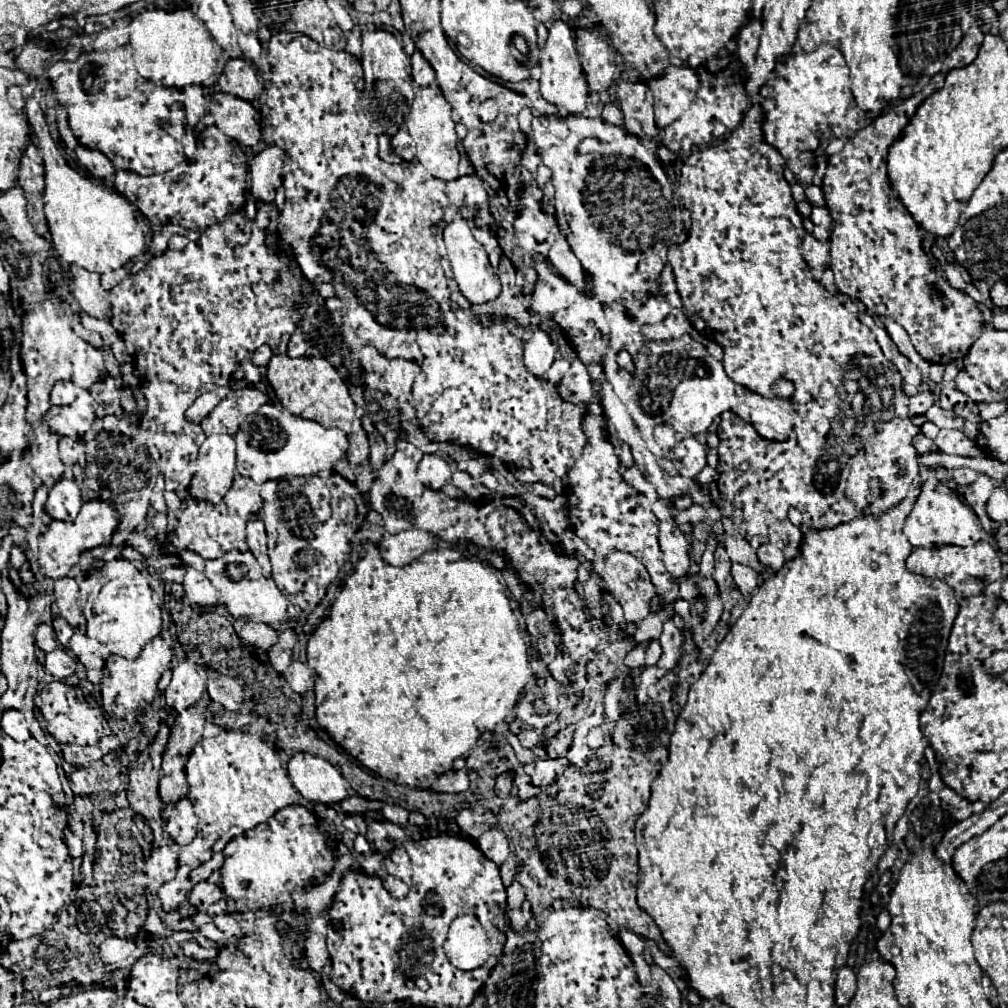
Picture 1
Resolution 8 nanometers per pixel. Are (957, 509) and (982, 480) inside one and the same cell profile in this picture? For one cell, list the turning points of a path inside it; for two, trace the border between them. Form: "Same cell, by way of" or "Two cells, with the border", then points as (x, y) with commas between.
Two cells, with the border (961, 495), (963, 500), (965, 500), (965, 502), (970, 506), (970, 509), (975, 513), (975, 516), (977, 517), (980, 527), (983, 531)

